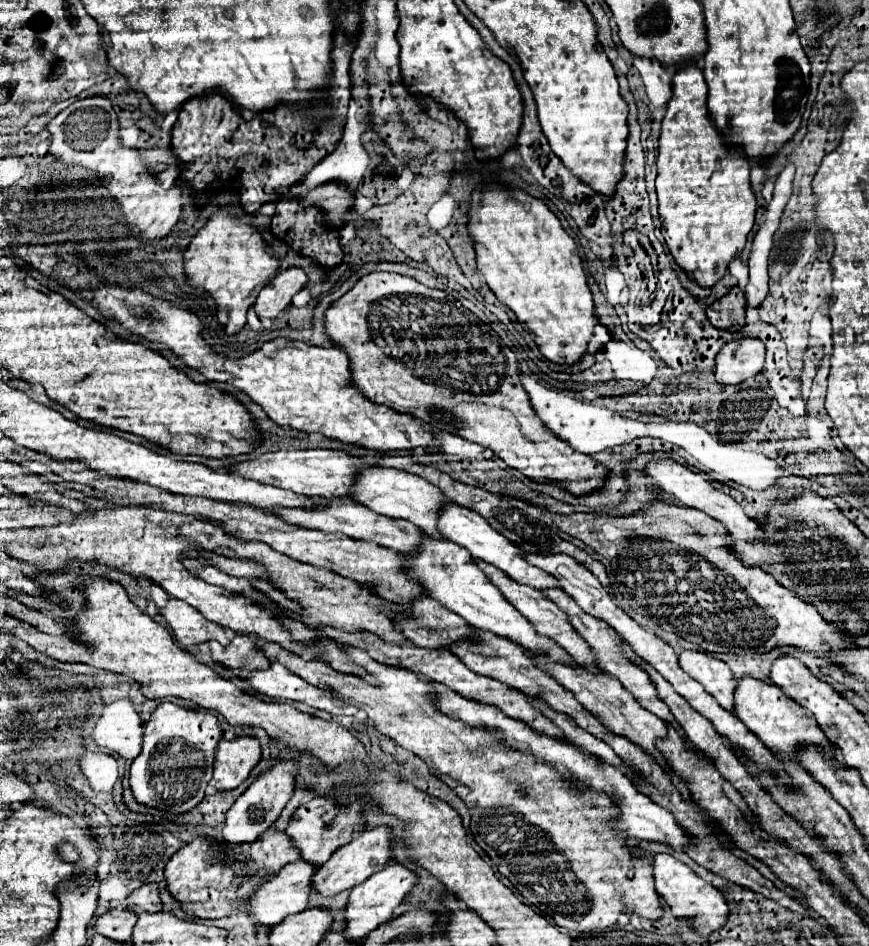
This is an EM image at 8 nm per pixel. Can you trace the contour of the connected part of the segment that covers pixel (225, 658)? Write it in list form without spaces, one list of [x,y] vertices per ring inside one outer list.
[[[236,634],[228,646],[222,646],[216,640],[210,640],[208,644],[212,648],[212,658],[222,666],[246,668],[246,670],[258,670],[270,666],[270,660],[264,656],[264,652],[256,650],[256,638],[248,634]]]

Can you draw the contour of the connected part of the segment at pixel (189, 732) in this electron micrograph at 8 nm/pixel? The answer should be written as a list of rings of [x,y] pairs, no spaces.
[[[162,702],[152,712],[150,720],[144,726],[144,744],[142,752],[130,766],[130,788],[138,802],[156,806],[174,814],[182,814],[192,810],[204,798],[204,790],[212,780],[212,764],[214,764],[214,748],[222,736],[222,728],[214,714],[202,710],[190,710],[176,706],[172,702]]]

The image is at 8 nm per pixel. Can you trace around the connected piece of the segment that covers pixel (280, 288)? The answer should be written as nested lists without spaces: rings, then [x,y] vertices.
[[[286,268],[276,274],[258,294],[256,298],[256,314],[258,318],[276,318],[286,304],[292,302],[292,296],[302,290],[308,282],[308,276],[302,268]]]

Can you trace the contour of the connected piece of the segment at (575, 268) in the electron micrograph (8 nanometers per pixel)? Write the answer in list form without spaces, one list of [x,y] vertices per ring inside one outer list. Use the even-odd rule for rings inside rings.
[[[484,184],[472,192],[466,228],[474,240],[478,272],[484,274],[486,284],[496,294],[496,298],[516,314],[516,320],[522,322],[528,332],[534,334],[534,342],[538,344],[542,356],[556,364],[578,362],[586,352],[588,340],[592,336],[594,302],[588,290],[582,260],[578,256],[578,246],[566,234],[560,220],[546,206],[546,202],[532,198],[520,188],[516,188],[516,194],[512,194],[508,188]]]

